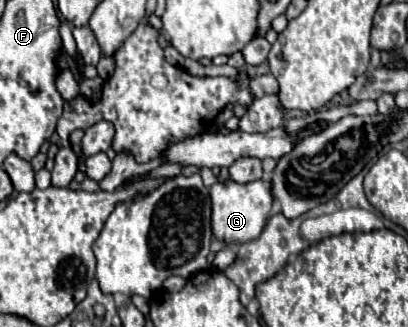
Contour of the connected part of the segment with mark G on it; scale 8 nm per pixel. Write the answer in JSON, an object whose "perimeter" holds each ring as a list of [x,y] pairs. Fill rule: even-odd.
{"perimeter":[[[231,179],[225,183],[215,183],[211,187],[211,229],[213,237],[223,241],[225,245],[241,245],[247,241],[257,239],[261,235],[267,213],[271,209],[273,197],[269,195],[271,185],[267,181],[253,181],[253,183],[233,183]]]}

